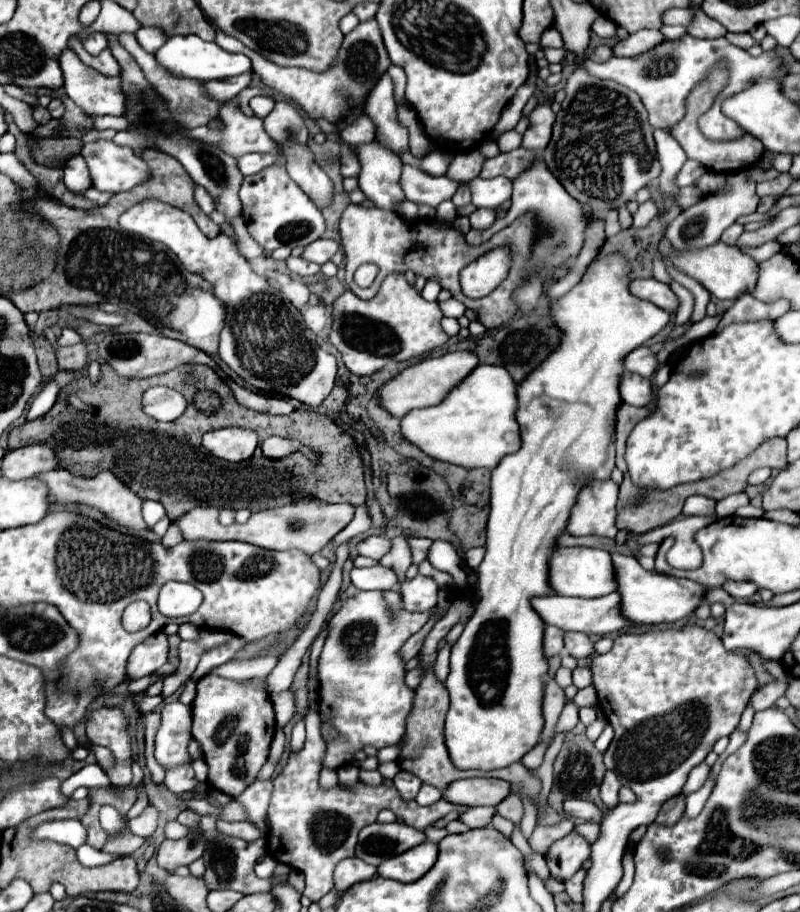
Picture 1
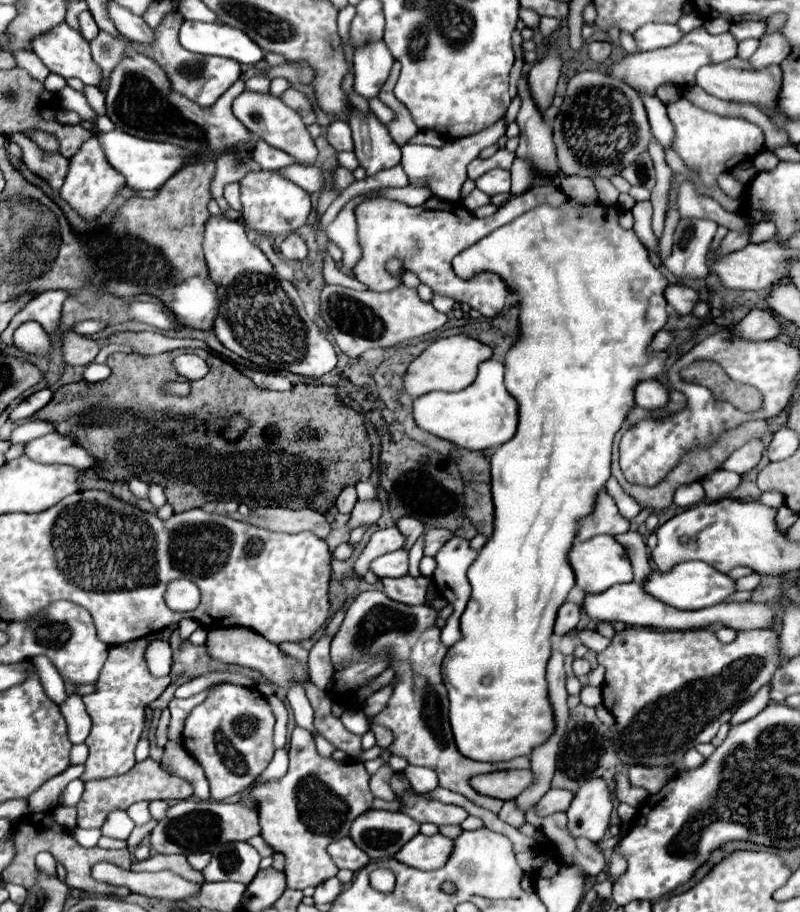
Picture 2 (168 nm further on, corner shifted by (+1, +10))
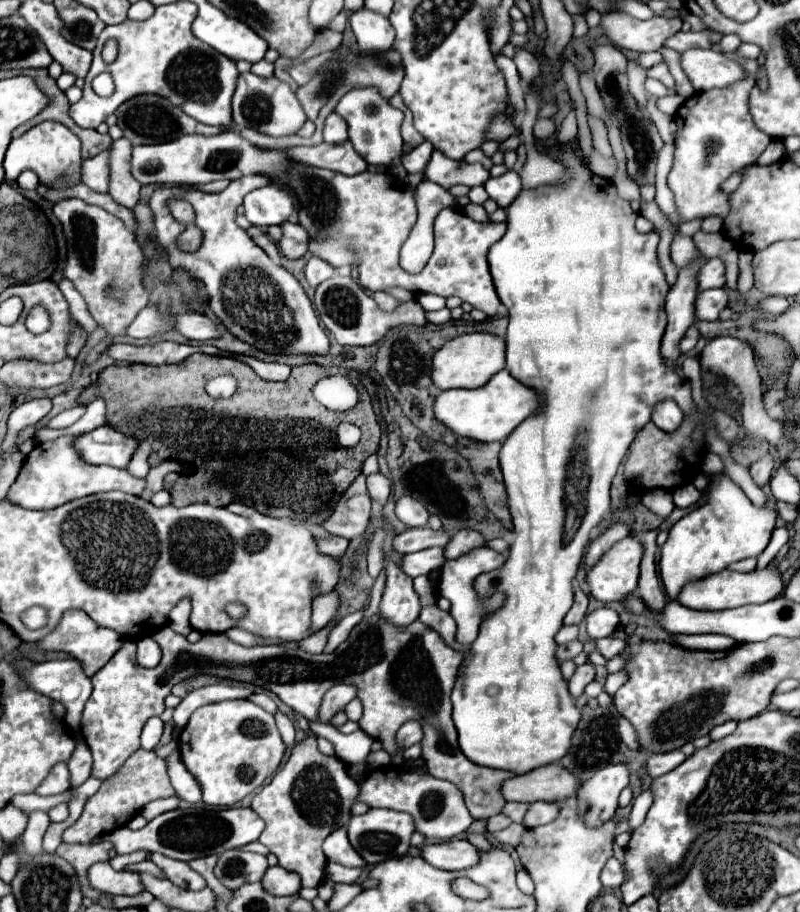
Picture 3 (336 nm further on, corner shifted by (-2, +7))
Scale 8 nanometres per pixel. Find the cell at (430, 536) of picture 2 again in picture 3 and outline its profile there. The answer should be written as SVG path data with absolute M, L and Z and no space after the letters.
M459 530L457 534L453 534L451 544L447 544L445 556L459 558L459 556L463 556L475 548L483 548L483 546L487 546L487 542L477 530Z

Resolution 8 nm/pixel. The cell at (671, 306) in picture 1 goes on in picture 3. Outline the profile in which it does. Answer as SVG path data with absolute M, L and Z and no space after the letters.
M703 290L697 294L697 320L717 320L721 310L727 308L729 296L725 290Z

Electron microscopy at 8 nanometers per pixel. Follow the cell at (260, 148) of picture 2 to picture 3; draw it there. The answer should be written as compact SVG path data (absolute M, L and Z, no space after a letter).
M347 140L345 144L319 144L319 146L295 146L289 148L289 156L303 164L329 168L341 174L359 174L367 170L367 162L355 152L353 144Z

